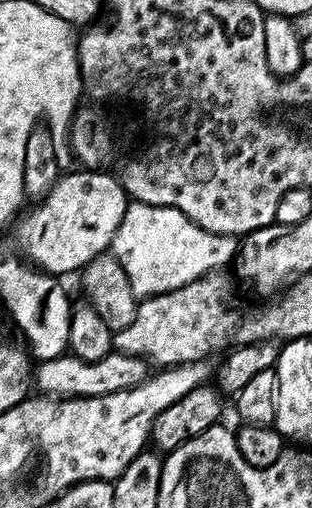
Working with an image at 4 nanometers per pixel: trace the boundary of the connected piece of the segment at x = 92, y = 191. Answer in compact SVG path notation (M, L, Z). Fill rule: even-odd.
M77 168L74 174L62 173L57 183L46 192L44 198L40 199L39 204L30 205L33 207L29 211L26 209L16 219L16 222L18 221L16 249L34 267L54 276L73 274L76 270L78 273L84 271L91 260L95 260L112 247L113 239L125 222L125 210L129 207L130 199L114 175L112 178L109 174L101 173L105 172L97 168Z

